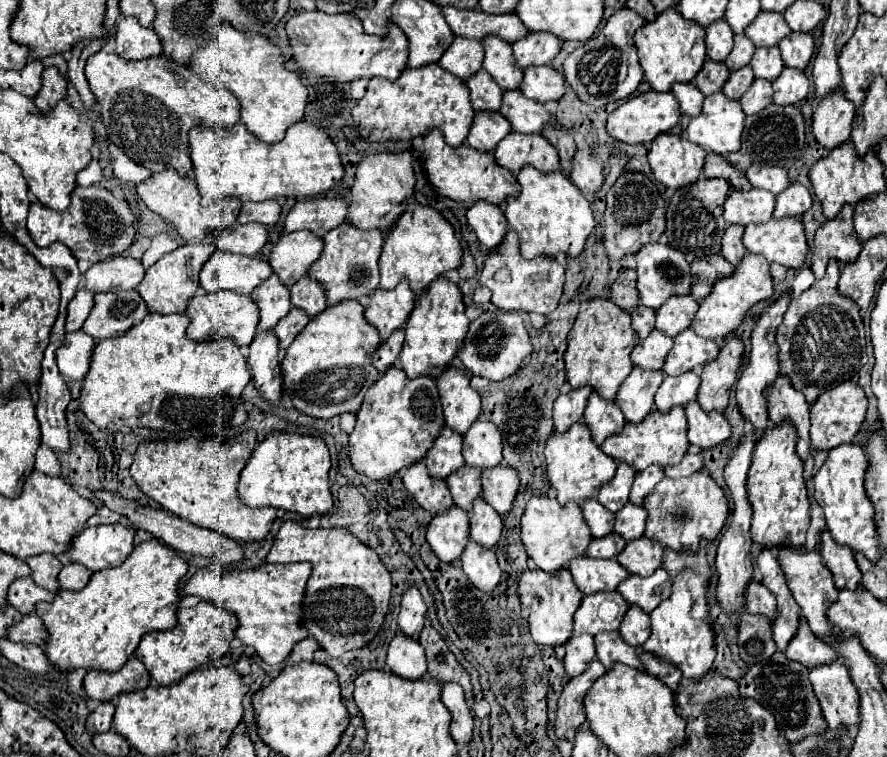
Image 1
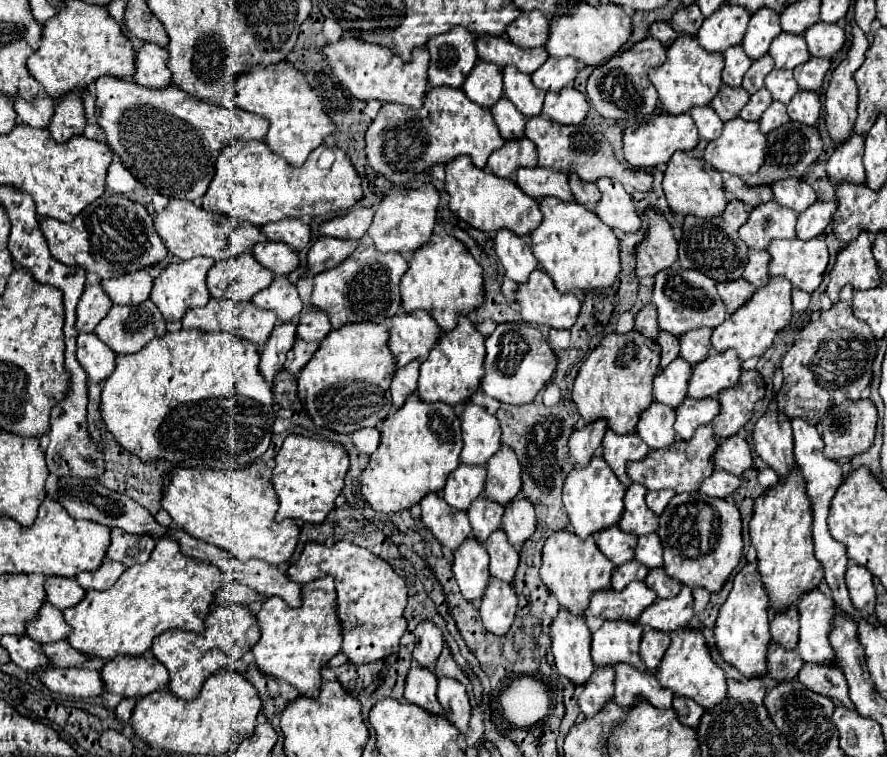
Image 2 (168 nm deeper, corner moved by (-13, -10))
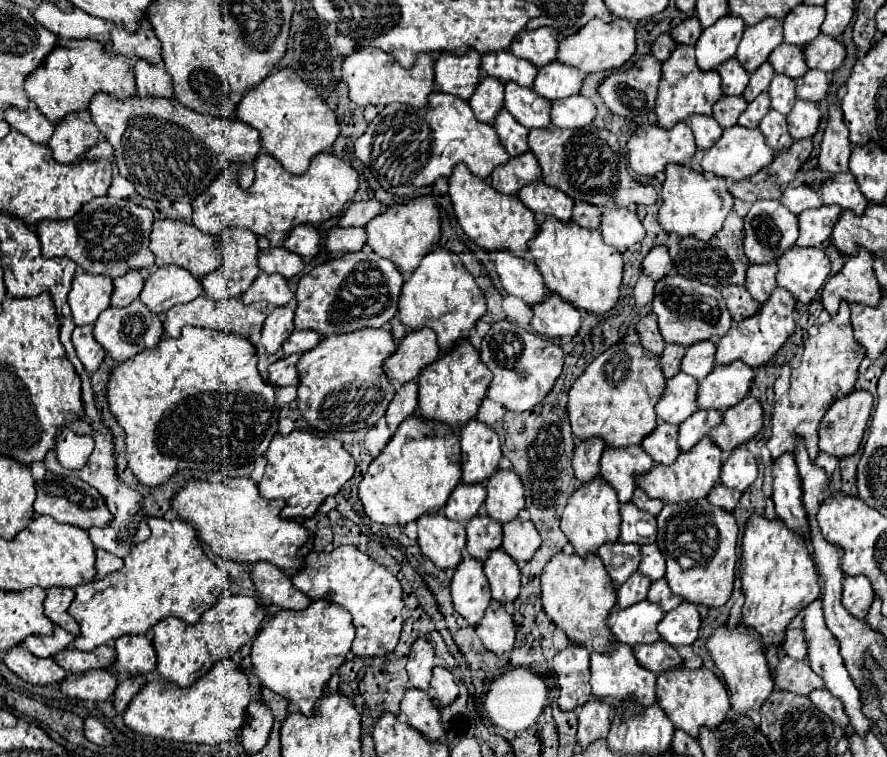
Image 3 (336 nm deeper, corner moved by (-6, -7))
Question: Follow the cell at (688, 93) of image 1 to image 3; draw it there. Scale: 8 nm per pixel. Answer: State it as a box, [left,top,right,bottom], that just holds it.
[687,115,723,149]

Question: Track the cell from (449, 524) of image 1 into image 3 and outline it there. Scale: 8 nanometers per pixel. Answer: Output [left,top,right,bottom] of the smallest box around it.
[451,555,491,627]

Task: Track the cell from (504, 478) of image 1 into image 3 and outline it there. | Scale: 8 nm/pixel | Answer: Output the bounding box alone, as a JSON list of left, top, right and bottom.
[501,519,541,567]

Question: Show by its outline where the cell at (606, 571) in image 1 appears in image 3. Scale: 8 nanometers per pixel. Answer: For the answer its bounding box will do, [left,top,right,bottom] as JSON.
[607,601,665,647]

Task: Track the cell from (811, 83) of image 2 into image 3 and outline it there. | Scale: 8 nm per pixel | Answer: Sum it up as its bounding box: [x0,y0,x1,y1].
[795,69,831,103]

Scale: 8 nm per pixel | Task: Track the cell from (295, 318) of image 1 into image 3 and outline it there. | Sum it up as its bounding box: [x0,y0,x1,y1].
[269,355,299,387]

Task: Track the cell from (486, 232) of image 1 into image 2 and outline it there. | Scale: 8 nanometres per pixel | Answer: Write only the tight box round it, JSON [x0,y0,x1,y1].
[494,230,538,282]

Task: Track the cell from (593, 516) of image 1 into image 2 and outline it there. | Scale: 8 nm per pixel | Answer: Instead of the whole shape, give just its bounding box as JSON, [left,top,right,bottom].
[596,526,638,566]

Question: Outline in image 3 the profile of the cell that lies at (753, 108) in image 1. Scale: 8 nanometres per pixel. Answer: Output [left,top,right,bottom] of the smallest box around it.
[759,109,793,153]

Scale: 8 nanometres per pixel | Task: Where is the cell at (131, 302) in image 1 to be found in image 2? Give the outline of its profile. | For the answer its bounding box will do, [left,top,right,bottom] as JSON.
[94,302,166,354]

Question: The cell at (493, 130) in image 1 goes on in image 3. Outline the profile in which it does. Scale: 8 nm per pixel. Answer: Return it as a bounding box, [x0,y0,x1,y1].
[491,153,543,195]

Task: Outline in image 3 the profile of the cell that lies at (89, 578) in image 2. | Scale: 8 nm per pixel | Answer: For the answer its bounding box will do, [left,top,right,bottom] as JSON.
[95,549,123,579]

